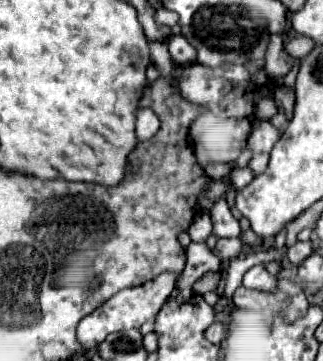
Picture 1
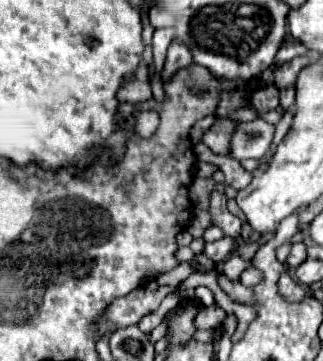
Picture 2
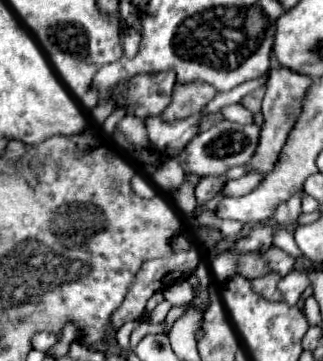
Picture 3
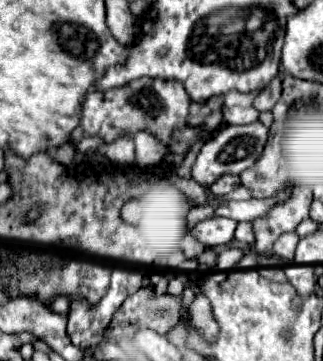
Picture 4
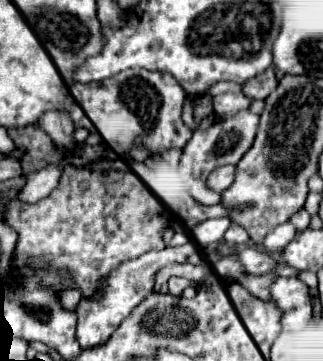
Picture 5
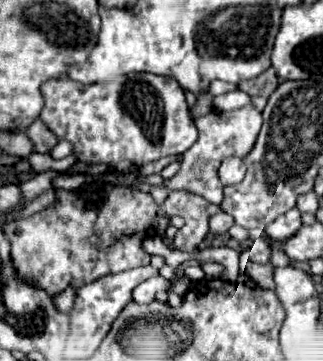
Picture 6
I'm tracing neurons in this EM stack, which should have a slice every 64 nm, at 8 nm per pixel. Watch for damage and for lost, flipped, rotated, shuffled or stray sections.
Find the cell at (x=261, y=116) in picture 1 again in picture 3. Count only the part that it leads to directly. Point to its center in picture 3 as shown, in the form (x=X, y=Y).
(x=252, y=102)

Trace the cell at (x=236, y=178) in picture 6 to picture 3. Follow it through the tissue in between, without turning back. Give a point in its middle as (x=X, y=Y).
(x=210, y=187)

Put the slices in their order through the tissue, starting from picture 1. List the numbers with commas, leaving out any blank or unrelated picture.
1, 2, 3, 4, 5, 6

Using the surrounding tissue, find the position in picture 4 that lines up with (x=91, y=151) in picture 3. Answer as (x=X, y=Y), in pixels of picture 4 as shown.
(x=76, y=177)

